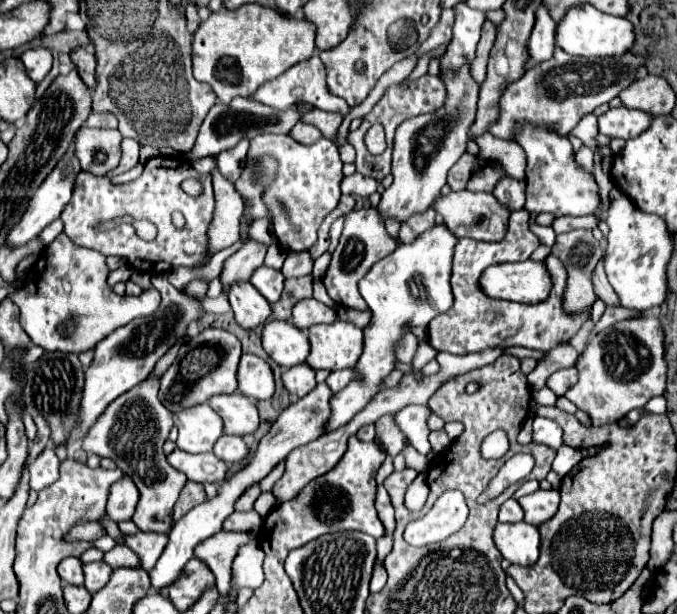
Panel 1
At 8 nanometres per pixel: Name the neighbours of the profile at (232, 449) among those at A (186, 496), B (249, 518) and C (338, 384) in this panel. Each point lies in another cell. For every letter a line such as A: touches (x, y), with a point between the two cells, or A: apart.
A: apart
B: apart
C: apart

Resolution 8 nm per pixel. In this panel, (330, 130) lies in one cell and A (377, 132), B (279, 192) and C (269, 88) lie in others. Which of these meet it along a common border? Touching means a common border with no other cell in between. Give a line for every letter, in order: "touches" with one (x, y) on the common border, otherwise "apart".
A: apart
B: touches (328, 138)
C: touches (328, 111)

